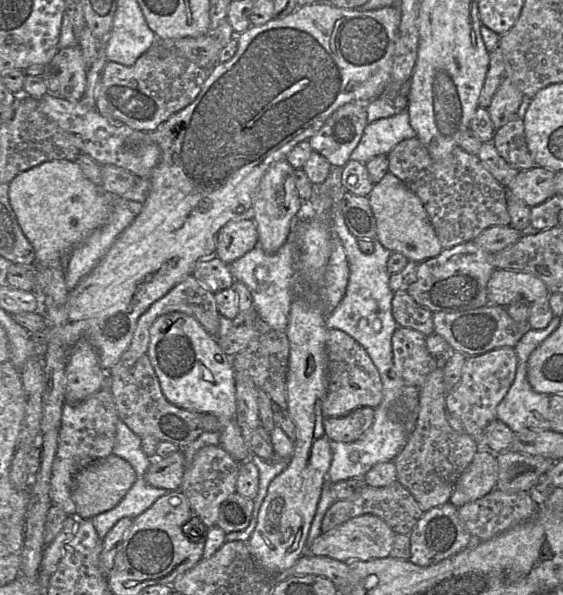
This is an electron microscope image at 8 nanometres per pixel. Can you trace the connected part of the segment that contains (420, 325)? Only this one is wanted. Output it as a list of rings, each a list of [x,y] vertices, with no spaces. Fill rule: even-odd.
[[[395,292],[392,315],[400,327],[416,330],[425,336],[434,333],[433,313],[415,302],[407,292]]]

